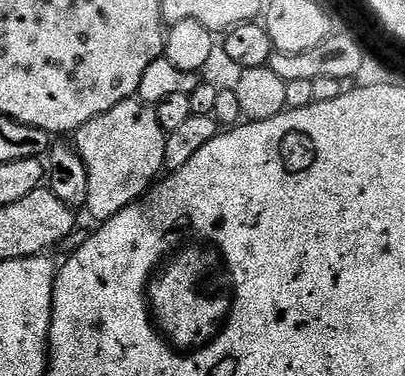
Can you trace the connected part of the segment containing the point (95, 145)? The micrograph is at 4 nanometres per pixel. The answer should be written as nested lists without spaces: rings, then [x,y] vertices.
[[[139,97],[114,104],[110,112],[94,116],[94,120],[74,131],[74,145],[82,156],[82,164],[86,164],[88,177],[86,210],[97,218],[97,223],[118,216],[122,208],[137,202],[152,189],[164,170],[167,139],[162,124],[158,124],[156,107],[140,101]]]

